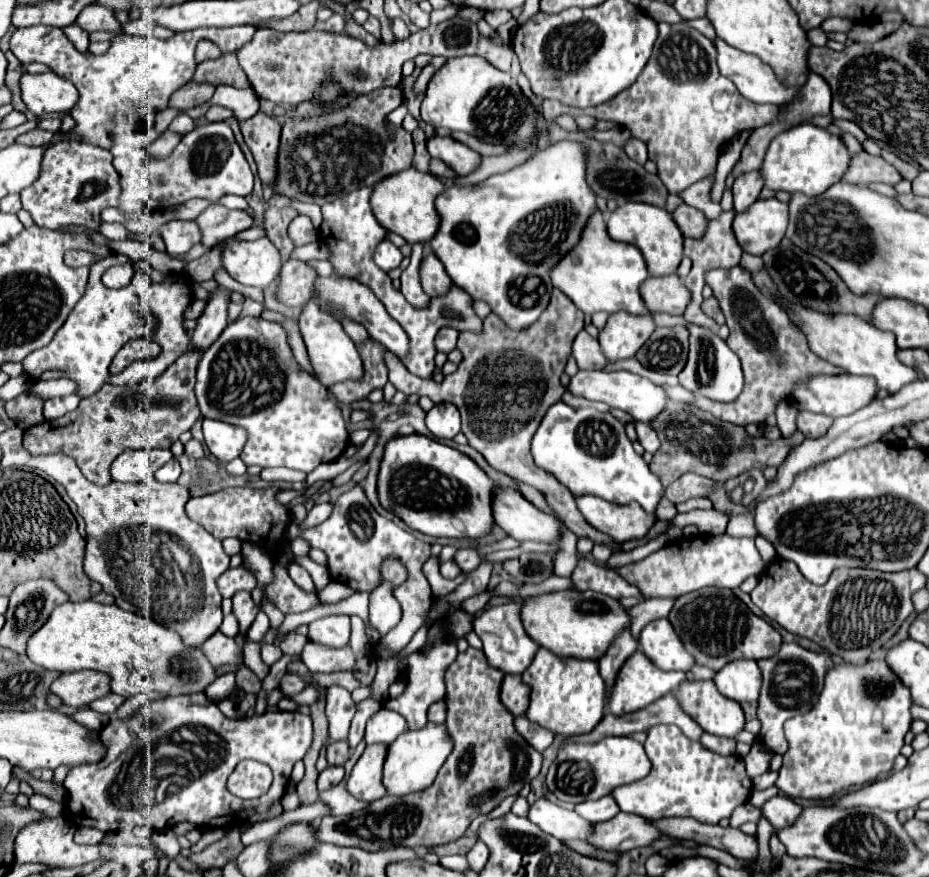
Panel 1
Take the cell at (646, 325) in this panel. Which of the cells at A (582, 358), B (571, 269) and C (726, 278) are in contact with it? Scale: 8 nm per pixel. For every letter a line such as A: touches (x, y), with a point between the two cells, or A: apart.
A: touches (601, 351)
B: touches (629, 313)
C: apart

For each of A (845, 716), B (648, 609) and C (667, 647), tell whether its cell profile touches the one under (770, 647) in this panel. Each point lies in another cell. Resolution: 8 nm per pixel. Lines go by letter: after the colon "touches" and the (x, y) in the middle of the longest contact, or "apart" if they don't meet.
A: apart
B: touches (671, 607)
C: touches (681, 640)

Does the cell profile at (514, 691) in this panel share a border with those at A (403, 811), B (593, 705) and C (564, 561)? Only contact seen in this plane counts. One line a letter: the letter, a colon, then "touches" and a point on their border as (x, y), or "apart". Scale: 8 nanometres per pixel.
A: touches (502, 701)
B: touches (529, 692)
C: apart

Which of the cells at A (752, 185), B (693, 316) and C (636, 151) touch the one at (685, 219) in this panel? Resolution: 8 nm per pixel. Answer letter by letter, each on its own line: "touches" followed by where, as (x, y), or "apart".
A: apart
B: touches (700, 236)
C: apart

